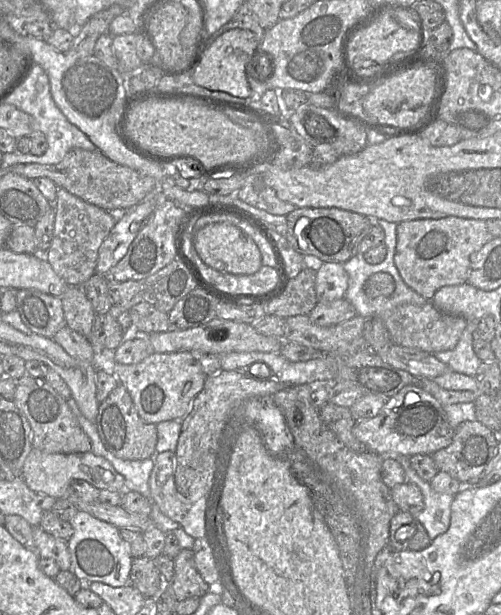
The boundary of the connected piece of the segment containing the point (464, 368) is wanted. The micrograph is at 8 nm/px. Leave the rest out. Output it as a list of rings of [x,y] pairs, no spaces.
[[[469,321],[454,349],[431,354],[447,364],[454,372],[474,376],[482,363],[473,349],[475,329],[477,329],[477,322]]]

